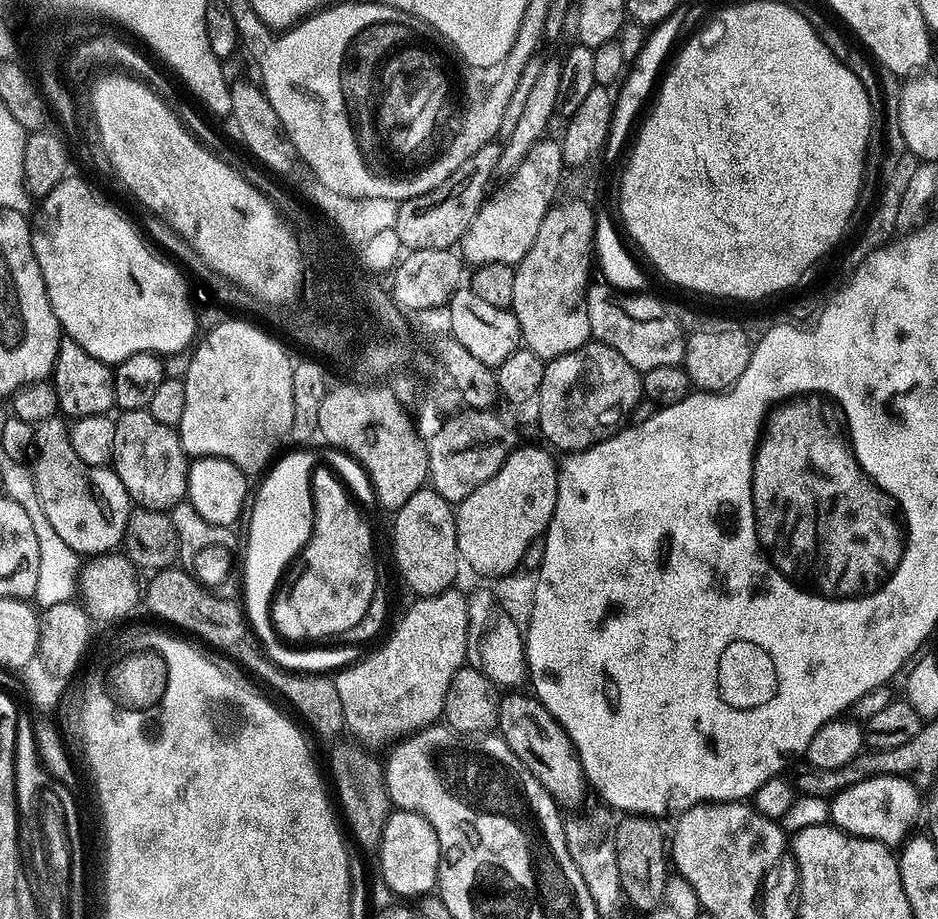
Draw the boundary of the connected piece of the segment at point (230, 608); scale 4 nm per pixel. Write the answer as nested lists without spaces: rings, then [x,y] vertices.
[[[180,566],[159,569],[152,581],[147,581],[142,592],[142,608],[152,616],[193,632],[200,640],[213,644],[216,648],[232,648],[246,636],[246,613],[239,603],[236,604],[215,591],[209,590],[195,579],[191,572]]]

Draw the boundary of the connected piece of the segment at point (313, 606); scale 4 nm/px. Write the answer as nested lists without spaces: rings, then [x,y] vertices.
[[[323,466],[317,467],[312,473],[312,536],[304,545],[303,560],[304,569],[297,574],[296,581],[288,589],[285,587],[277,591],[272,601],[273,625],[288,642],[320,642],[323,636],[339,637],[341,632],[357,624],[362,614],[366,614],[378,584],[376,564],[372,561],[372,528],[356,509],[355,502],[348,497],[343,482]]]

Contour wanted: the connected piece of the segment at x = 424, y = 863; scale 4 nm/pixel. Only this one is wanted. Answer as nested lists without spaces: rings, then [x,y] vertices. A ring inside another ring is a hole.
[[[393,810],[388,814],[388,821],[382,830],[382,838],[378,845],[380,852],[380,876],[384,884],[396,896],[420,896],[424,898],[428,892],[437,887],[438,866],[440,865],[440,847],[438,834],[434,834],[434,826],[413,812]]]

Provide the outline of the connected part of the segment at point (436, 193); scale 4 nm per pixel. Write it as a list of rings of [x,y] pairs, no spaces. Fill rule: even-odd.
[[[493,142],[482,146],[442,186],[434,186],[426,194],[418,194],[418,198],[410,198],[397,203],[397,220],[395,230],[403,247],[408,250],[442,250],[455,249],[463,241],[468,227],[474,222],[478,210],[486,201],[488,179],[497,175],[496,167],[500,157],[501,145]]]

